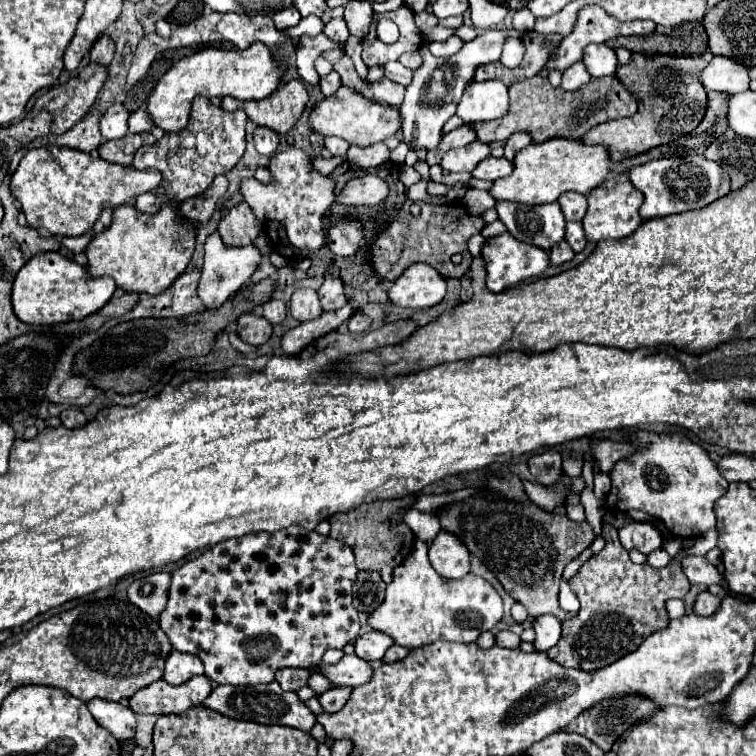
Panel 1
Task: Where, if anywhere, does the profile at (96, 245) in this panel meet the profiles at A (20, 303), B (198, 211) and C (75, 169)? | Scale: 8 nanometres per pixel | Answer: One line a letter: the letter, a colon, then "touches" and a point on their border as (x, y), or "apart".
A: touches (101, 275)
B: touches (185, 217)
C: touches (122, 204)

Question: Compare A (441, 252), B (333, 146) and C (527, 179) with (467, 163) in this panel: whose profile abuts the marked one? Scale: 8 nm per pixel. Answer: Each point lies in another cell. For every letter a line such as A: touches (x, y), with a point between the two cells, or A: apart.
A: apart
B: apart
C: apart

